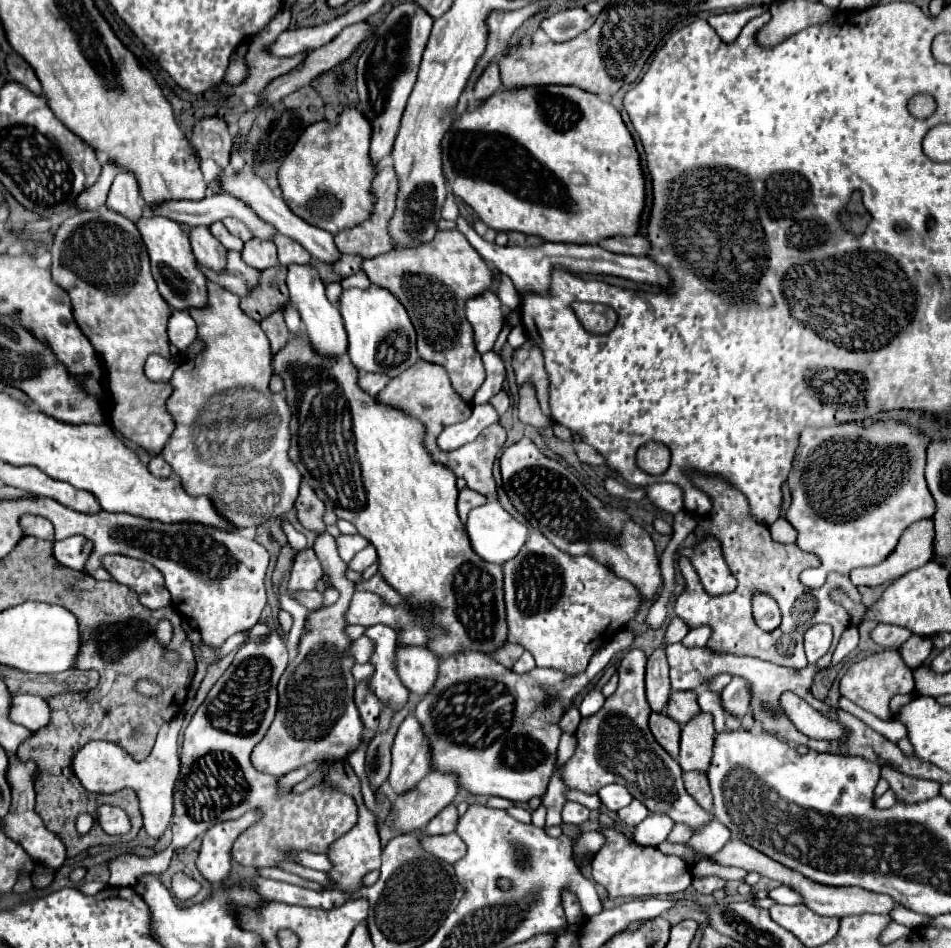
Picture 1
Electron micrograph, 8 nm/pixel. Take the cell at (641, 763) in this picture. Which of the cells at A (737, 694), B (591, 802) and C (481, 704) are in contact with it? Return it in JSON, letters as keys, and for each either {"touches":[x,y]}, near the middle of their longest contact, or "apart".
{"A":"apart","B":{"touches":[584,792]},"C":{"touches":[627,650]}}

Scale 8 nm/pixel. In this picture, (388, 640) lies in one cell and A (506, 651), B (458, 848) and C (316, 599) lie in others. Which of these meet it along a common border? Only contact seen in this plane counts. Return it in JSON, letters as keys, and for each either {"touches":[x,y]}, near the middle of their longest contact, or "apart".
{"A":"apart","B":"apart","C":"apart"}

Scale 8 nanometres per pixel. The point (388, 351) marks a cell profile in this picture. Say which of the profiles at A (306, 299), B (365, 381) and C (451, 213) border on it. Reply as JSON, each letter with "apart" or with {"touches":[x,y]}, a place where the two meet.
{"A":{"touches":[343,327]},"B":{"touches":[378,373]},"C":"apart"}

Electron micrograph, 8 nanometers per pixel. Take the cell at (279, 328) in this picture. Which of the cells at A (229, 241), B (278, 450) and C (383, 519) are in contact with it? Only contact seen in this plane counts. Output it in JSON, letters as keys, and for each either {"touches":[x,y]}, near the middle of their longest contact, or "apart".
{"A":"apart","B":{"touches":[266,337]},"C":{"touches":[283,345]}}

